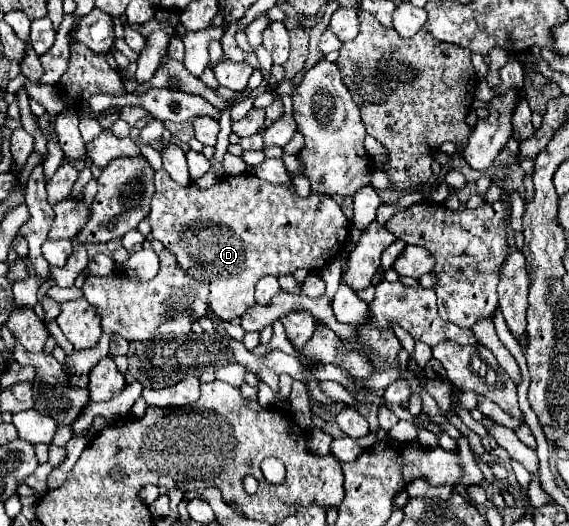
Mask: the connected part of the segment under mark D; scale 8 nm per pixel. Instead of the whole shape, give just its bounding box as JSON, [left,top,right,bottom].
[149,169,349,321]

